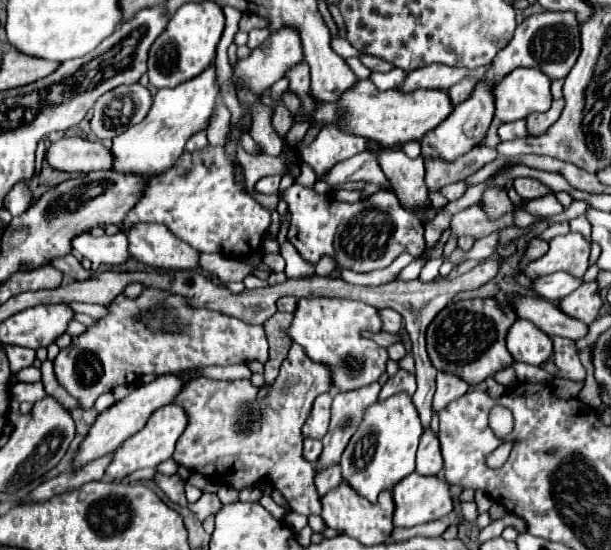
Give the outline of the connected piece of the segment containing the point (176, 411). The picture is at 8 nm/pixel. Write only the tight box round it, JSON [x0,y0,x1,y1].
[106,404,186,480]

